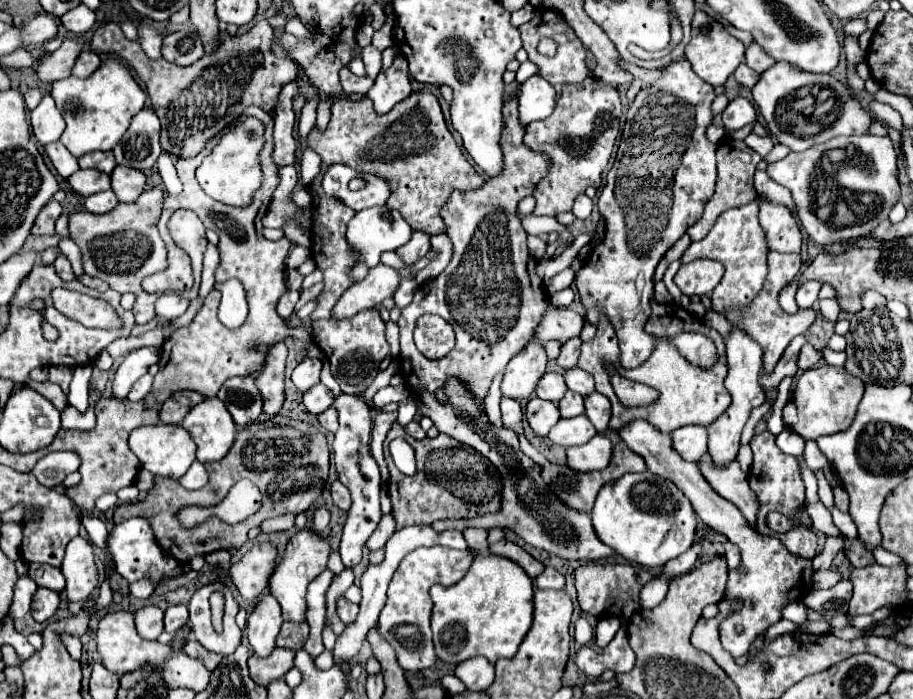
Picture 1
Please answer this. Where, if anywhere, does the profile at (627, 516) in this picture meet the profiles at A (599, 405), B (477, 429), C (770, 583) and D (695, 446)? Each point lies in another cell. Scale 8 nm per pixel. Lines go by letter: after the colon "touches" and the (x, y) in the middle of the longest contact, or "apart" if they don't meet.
A: apart
B: touches (598, 537)
C: touches (679, 489)
D: apart

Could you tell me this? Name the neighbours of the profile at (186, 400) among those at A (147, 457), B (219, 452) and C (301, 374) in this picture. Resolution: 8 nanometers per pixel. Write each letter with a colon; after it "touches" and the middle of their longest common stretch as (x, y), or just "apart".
A: touches (169, 423)
B: touches (190, 409)
C: apart

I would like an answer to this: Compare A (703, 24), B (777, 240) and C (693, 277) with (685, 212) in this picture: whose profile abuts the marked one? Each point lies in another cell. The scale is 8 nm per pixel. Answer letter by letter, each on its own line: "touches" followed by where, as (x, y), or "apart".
A: touches (697, 74)
B: apart
C: apart

